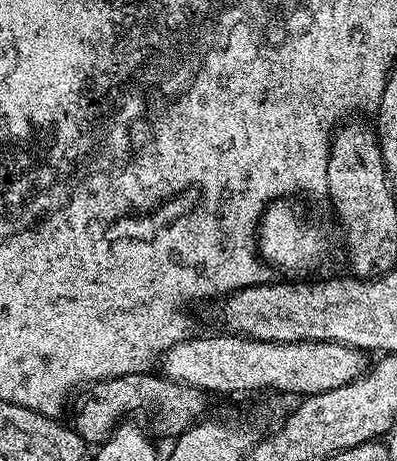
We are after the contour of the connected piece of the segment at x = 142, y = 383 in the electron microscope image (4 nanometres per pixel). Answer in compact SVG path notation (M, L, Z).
M153 374L120 375L86 386L76 396L77 404L73 407L73 419L71 418L73 430L77 431L79 437L85 439L86 443L100 445L117 430L122 421L137 417L133 415L142 415L153 426L154 436L176 437L206 414L204 413L206 392L186 383L177 383L174 379L167 379L160 374L157 374L158 376Z

